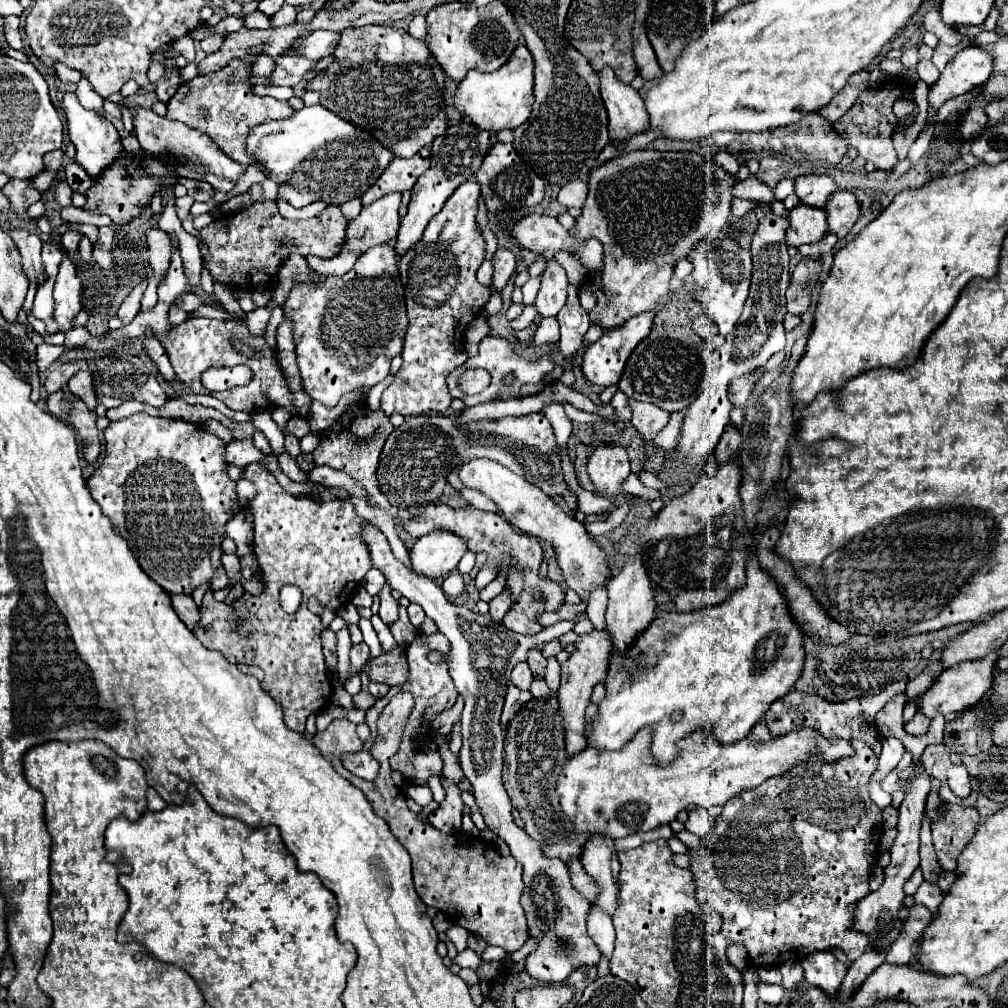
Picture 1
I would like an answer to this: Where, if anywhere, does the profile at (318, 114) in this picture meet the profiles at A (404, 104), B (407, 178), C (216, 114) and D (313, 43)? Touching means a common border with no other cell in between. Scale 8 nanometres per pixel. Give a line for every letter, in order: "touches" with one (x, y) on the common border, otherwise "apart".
A: touches (359, 128)
B: touches (378, 178)
C: touches (256, 126)
D: apart

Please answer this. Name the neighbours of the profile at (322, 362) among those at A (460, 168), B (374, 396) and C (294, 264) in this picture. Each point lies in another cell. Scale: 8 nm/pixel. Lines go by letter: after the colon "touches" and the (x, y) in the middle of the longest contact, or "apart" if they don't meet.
A: touches (395, 247)
B: touches (377, 383)
C: touches (302, 283)

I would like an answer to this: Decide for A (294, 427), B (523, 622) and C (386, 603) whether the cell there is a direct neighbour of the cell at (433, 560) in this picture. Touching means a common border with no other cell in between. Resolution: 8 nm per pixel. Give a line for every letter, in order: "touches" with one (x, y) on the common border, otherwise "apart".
A: apart
B: touches (449, 530)
C: apart

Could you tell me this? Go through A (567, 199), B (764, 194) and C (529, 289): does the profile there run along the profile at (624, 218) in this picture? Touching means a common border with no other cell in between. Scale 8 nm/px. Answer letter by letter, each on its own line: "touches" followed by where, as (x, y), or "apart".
A: touches (586, 194)
B: touches (731, 188)
C: apart

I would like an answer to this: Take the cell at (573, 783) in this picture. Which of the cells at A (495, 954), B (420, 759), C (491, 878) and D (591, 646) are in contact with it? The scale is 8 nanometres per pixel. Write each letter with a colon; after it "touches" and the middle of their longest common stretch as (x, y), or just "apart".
A: apart
B: apart
C: apart
D: touches (576, 752)

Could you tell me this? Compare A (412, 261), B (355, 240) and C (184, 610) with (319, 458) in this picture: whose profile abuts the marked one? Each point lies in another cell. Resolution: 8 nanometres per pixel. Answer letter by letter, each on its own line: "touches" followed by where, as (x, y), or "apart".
A: touches (384, 412)
B: apart
C: apart

